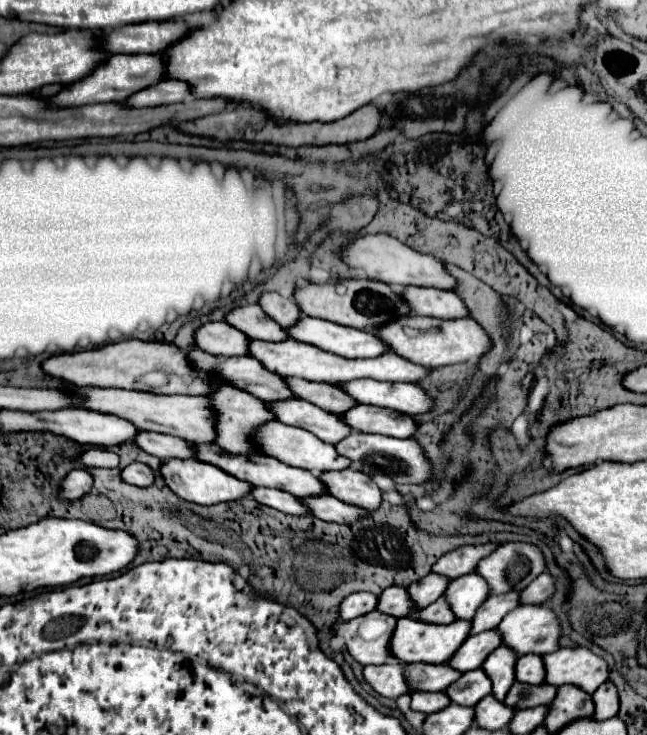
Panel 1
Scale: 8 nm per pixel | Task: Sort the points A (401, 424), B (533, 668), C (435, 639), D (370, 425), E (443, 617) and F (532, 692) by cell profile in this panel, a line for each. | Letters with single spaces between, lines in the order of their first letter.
A D
B
C
E
F

